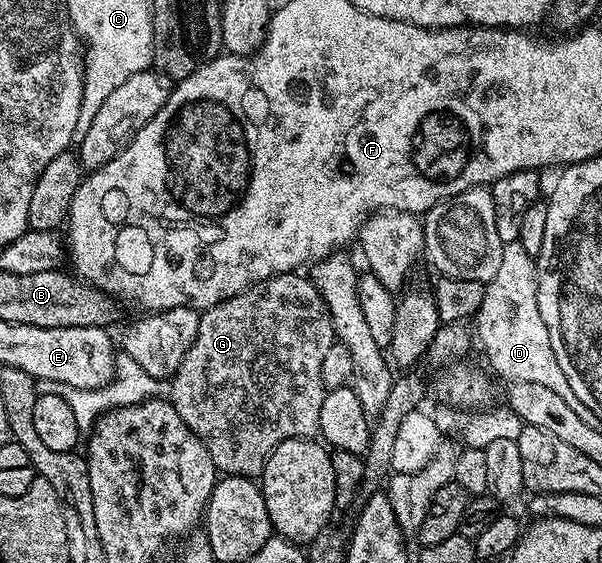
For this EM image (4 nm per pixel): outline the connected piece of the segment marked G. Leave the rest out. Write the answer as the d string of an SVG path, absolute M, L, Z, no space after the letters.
M292 271L283 275L274 275L270 279L252 284L248 289L220 301L215 307L210 307L199 314L196 341L192 341L184 361L180 361L180 369L176 369L173 379L169 380L169 402L173 403L176 413L180 413L180 421L184 421L184 425L188 425L188 429L192 429L192 433L196 433L196 437L200 437L200 441L204 441L219 472L226 475L261 476L264 465L276 449L276 445L289 439L309 439L319 434L320 405L324 405L324 397L328 390L322 384L320 365L324 363L324 357L328 353L328 349L332 349L334 342L336 342L334 326L328 309L324 305L324 297L320 297L313 278L306 276L305 279L302 273Z

